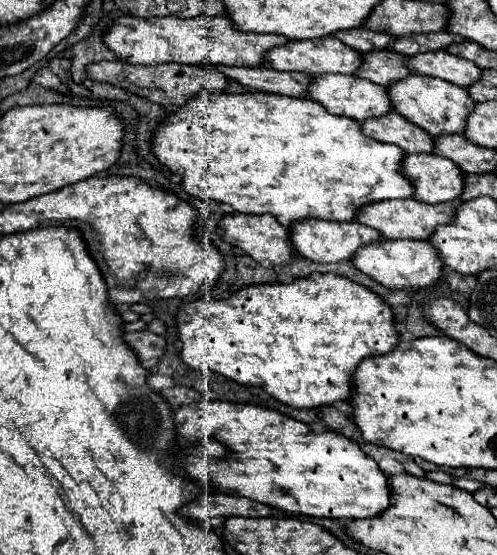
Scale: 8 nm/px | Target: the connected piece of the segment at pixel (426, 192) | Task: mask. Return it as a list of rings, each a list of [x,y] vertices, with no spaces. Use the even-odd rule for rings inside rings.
[[[404,155],[400,171],[414,185],[412,199],[422,203],[444,203],[460,197],[464,185],[462,171],[446,157]]]

